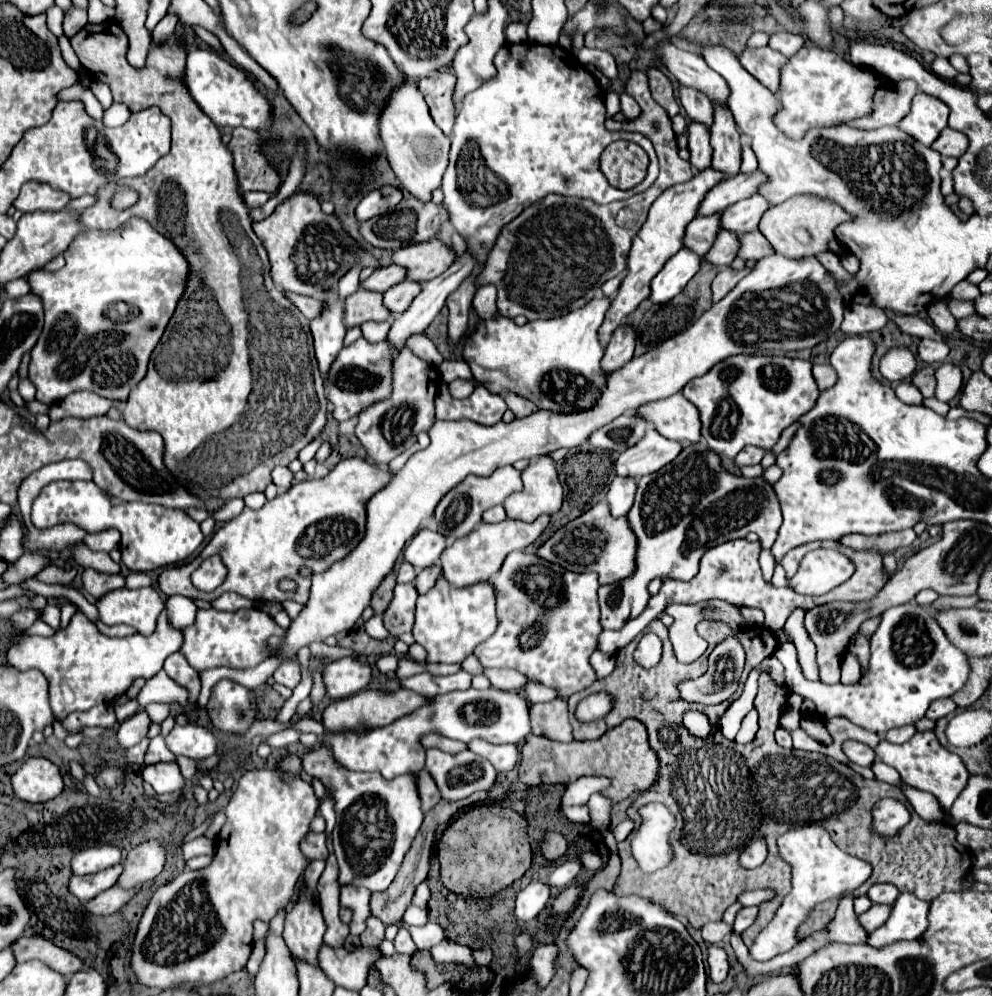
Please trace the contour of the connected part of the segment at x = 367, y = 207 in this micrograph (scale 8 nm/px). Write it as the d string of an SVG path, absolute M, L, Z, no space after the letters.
M381 186L373 192L369 192L357 206L355 216L359 222L365 222L377 214L385 214L385 210L391 210L391 206L397 206L397 202L403 200L403 192L397 186Z

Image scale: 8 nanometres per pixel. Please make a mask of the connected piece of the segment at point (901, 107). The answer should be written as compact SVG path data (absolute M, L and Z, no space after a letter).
M913 80L903 82L885 82L875 96L875 112L867 118L859 118L849 122L849 126L861 130L877 130L881 126L895 126L909 114L913 96L917 94L917 86Z

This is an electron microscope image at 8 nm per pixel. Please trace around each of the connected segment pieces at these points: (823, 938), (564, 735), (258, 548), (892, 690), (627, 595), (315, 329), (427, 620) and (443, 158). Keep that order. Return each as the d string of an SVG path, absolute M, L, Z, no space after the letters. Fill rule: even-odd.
M845 894L845 896L841 896L841 900L839 900L839 908L837 908L837 916L835 916L833 922L827 924L825 930L807 936L805 942L801 942L801 946L795 946L795 948L791 948L789 952L785 952L785 954L781 954L781 956L777 956L777 958L773 958L773 960L769 960L769 962L761 962L761 964L759 964L757 960L749 958L749 950L747 950L747 946L743 944L741 934L731 934L731 946L733 946L733 952L735 952L735 956L737 956L737 960L739 960L739 964L745 968L745 974L747 974L749 978L757 978L757 976L767 976L767 974L777 974L777 972L781 972L783 968L789 970L791 966L799 964L803 958L807 958L809 954L813 954L815 950L819 950L821 946L825 946L825 944L829 944L829 942L865 944L869 934L865 932L865 928L861 926L861 922L857 922L857 914L855 914L855 910L853 910L853 900L855 900L853 894Z
M557 698L553 702L533 704L531 706L531 726L533 726L533 734L537 736L545 736L557 742L571 742L573 728L569 724L567 700Z
M363 458L341 460L325 478L299 482L277 498L265 502L263 508L245 508L237 518L221 524L203 552L189 564L167 568L159 576L159 586L165 594L181 594L207 602L219 598L223 592L235 592L249 600L295 600L299 604L305 604L309 600L311 576L329 570L333 562L339 562L341 558L345 558L345 554L351 554L357 542L361 542L365 534L365 506L369 498L377 490L385 488L391 480L393 474L389 472L389 468L379 468L377 464L371 464ZM219 550L227 568L225 582L213 592L197 590L191 582L191 574L201 566L203 560L211 558L211 554L217 554ZM301 568L309 568L311 574L303 576ZM281 578L295 580L297 586L301 586L301 592L281 592L277 588L277 582Z
M917 602L893 606L881 616L881 624L871 636L869 674L855 685L843 685L840 682L826 685L807 680L797 662L797 650L791 642L779 644L775 656L785 666L787 688L803 698L813 700L815 710L823 718L845 716L853 724L879 736L885 736L891 728L921 720L933 700L959 692L967 684L971 672L967 656L963 656L963 652L947 640L931 612Z
M697 442L685 446L669 466L639 480L635 504L627 518L639 540L637 570L635 578L599 588L601 626L607 630L623 628L629 618L637 618L645 610L649 602L649 580L693 578L699 570L701 556L717 544L755 532L763 548L771 548L781 526L781 508L773 486L763 476L745 478L731 474L721 464L717 452Z
M327 292L325 294L325 300L327 300L325 312L317 320L311 320L311 334L313 334L313 340L315 340L315 356L319 360L319 370L321 370L321 376L323 378L327 378L329 366L335 362L337 354L341 352L341 348L343 348L343 336L345 336L343 312L341 312L341 306L339 306L335 294L333 292Z
M439 578L433 590L419 596L413 626L413 638L427 650L427 664L461 664L475 646L485 642L499 620L495 616L495 592L489 582L479 582L467 588L453 588L445 578Z
M413 80L401 82L393 94L389 94L385 102L385 110L381 110L379 118L379 136L389 160L391 170L399 178L401 186L409 190L423 202L431 200L431 192L441 186L441 176L447 168L447 154L449 154L449 138L435 126L433 118L429 116L429 108L421 90Z

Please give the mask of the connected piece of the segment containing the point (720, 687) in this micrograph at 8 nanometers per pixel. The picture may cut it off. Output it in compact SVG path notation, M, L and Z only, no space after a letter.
M727 638L709 656L707 674L691 682L685 680L677 684L679 698L703 706L725 702L737 690L743 664L745 664L745 652L741 644L735 638Z

